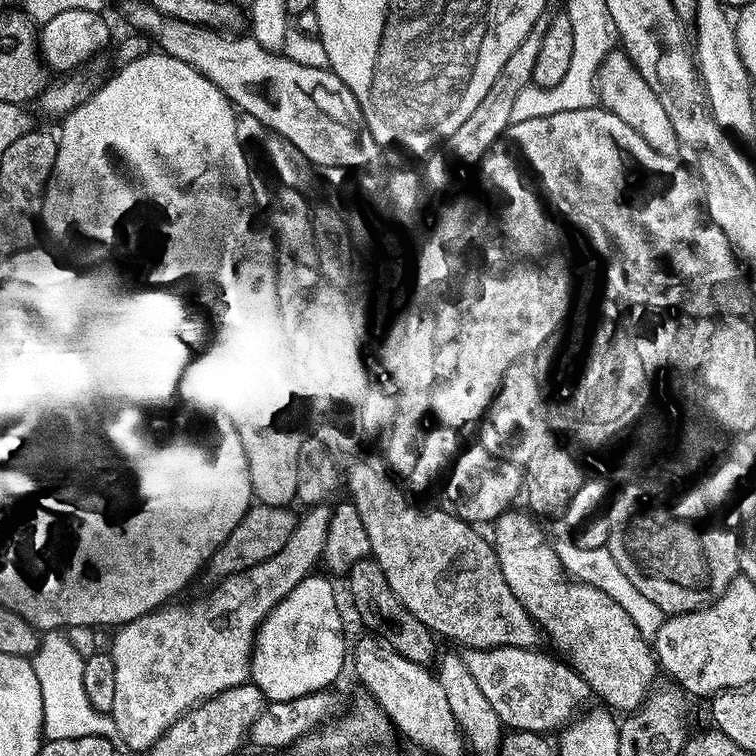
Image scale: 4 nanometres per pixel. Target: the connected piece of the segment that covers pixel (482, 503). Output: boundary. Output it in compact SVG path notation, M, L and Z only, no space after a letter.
M477 444L457 451L444 478L446 494L458 516L474 526L491 523L507 511L523 489L523 469L516 463L496 458L487 447Z

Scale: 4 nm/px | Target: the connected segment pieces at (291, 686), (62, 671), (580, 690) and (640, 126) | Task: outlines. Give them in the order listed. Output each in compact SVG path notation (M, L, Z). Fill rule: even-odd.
M313 574L303 579L260 624L252 651L250 678L262 690L267 701L290 701L303 694L329 689L342 672L346 660L347 635L338 610L339 595L333 584L320 575Z
M48 630L43 633L40 641L40 650L31 657L34 674L38 674L38 682L42 686L44 695L44 735L48 740L61 740L62 738L82 738L83 736L108 736L115 733L116 723L107 712L99 712L90 702L84 681L85 653L76 649L76 644L70 637L64 636L63 631Z
M518 646L463 649L467 669L486 694L505 729L559 733L589 707L588 699L593 699L592 687L572 669L571 664L560 658L551 660L540 651Z
M613 50L601 62L596 74L596 91L599 103L608 111L618 114L618 118L622 118L626 126L634 126L634 130L638 130L638 134L642 134L642 138L646 138L646 142L654 146L654 150L668 154L673 151L672 147L677 147L674 126L670 126L670 118L666 118L662 102L658 102L658 94L650 90L646 78L638 74L623 50Z

